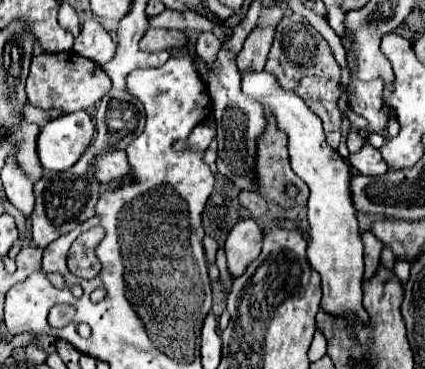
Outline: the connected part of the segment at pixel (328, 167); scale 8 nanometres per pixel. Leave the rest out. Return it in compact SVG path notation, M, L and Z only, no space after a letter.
M246 73L242 77L242 93L254 97L258 103L268 105L276 115L278 127L288 133L288 151L294 173L310 187L308 197L308 261L322 277L322 307L328 313L356 313L360 321L368 321L362 307L362 239L356 221L356 207L352 203L352 193L348 191L350 167L342 155L332 149L322 131L320 119L308 111L304 101L292 91L278 87L274 75Z

